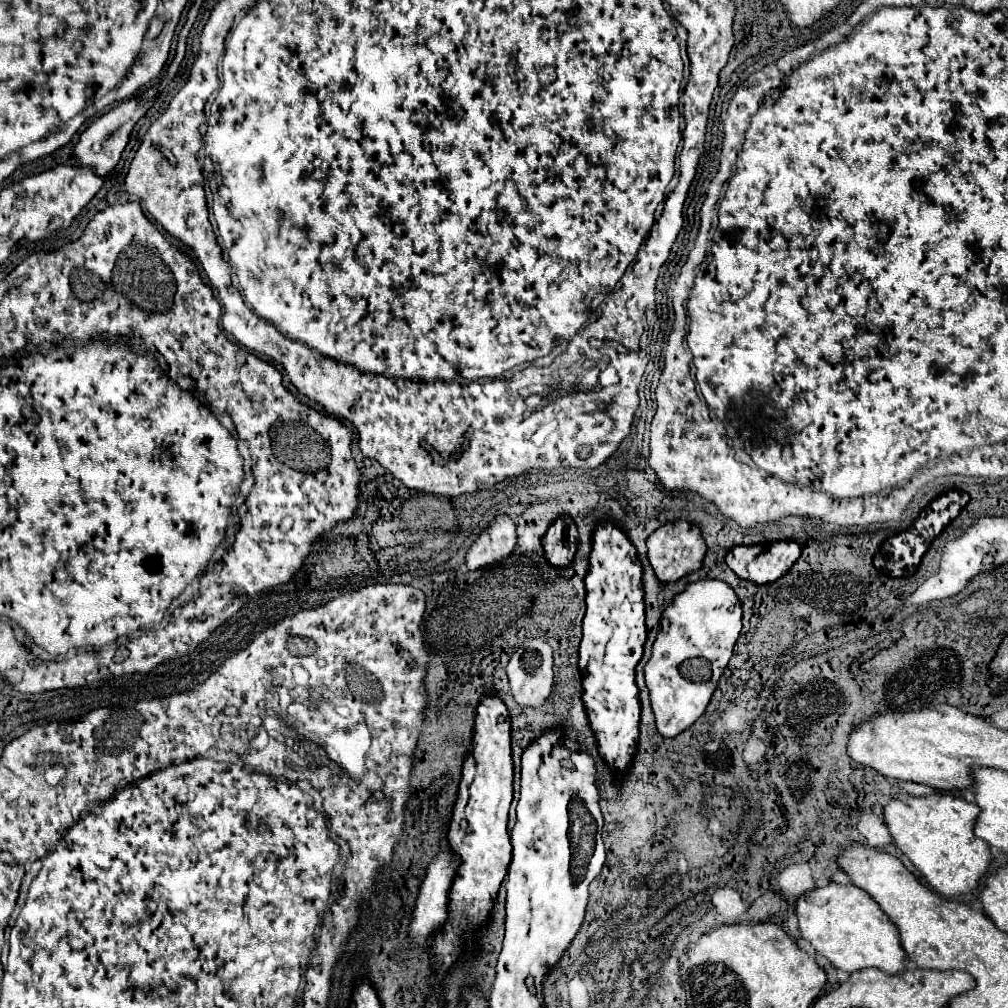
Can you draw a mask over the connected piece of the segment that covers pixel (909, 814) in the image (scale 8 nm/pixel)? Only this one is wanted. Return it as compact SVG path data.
M945 793L929 797L899 795L887 803L885 823L897 849L911 859L935 891L945 897L957 897L975 891L991 863L991 847L973 833L979 811L977 805Z

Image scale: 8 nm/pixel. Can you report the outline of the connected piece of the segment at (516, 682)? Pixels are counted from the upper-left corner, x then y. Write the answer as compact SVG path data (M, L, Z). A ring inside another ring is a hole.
M527 639L507 665L513 699L523 707L541 707L553 687L553 651L543 639Z

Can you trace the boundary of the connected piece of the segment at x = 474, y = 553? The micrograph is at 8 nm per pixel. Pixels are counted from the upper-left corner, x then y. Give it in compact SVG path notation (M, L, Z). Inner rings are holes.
M497 515L493 523L479 535L467 553L467 569L477 571L481 567L493 565L499 559L511 555L517 545L515 525L507 515Z

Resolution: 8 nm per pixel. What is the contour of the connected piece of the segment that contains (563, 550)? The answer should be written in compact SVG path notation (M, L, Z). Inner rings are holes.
M561 517L543 537L545 559L555 567L567 567L575 555L573 545L577 545L577 527L569 517Z

